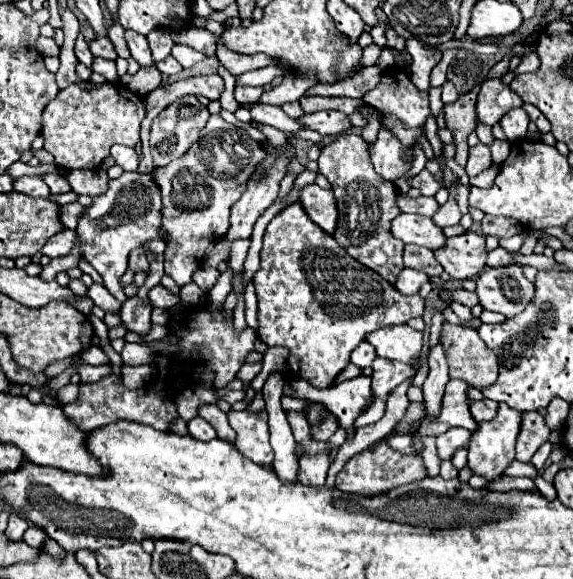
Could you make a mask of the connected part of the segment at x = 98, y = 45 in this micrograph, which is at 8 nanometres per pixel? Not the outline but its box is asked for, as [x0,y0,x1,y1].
[91,36,117,60]

